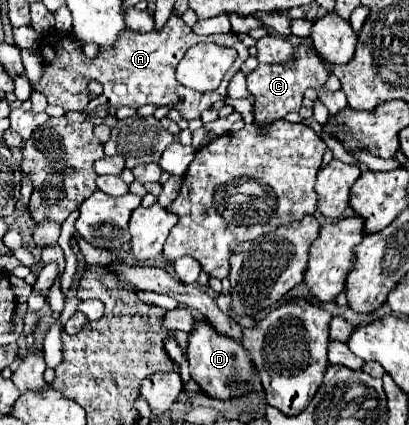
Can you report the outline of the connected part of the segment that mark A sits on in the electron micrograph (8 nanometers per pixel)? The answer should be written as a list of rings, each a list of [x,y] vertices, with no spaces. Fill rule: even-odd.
[[[173,16],[165,24],[163,30],[153,30],[149,34],[137,34],[131,30],[125,30],[123,36],[119,38],[117,46],[113,50],[101,50],[95,58],[87,58],[81,50],[81,46],[73,38],[59,38],[59,36],[49,36],[39,42],[39,50],[43,56],[43,76],[35,84],[35,90],[43,92],[49,100],[49,104],[59,104],[65,110],[95,110],[97,106],[131,106],[139,108],[145,104],[151,104],[155,108],[175,108],[181,112],[181,118],[195,120],[203,114],[203,110],[213,108],[215,102],[223,100],[227,96],[227,86],[231,78],[239,72],[241,64],[249,58],[247,46],[237,38],[237,34],[215,34],[215,36],[199,36],[193,34],[193,30],[179,18]],[[199,42],[213,42],[219,46],[231,46],[239,52],[239,58],[235,64],[229,68],[220,86],[210,92],[195,92],[191,88],[181,86],[175,80],[175,68],[185,56],[185,52]],[[89,80],[99,80],[103,84],[103,96],[91,100],[87,84]]]

